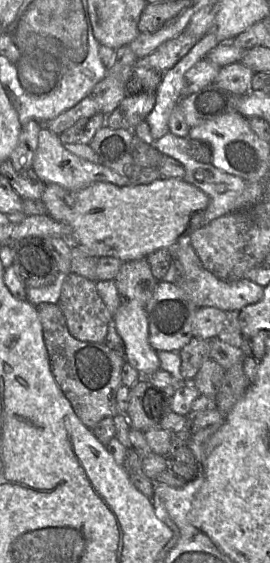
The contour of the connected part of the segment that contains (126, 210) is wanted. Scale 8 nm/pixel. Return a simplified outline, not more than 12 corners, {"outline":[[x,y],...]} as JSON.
{"outline":[[183,178],[74,193],[72,246],[172,249],[209,197]]}

